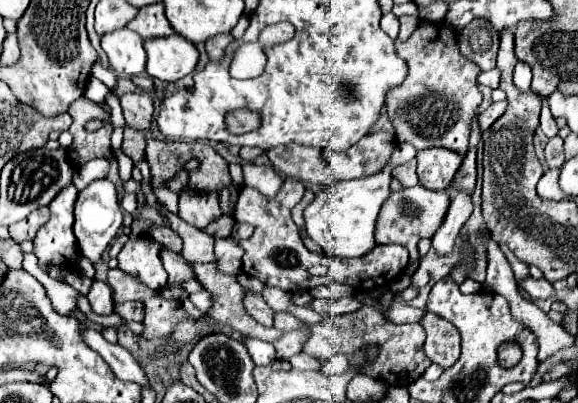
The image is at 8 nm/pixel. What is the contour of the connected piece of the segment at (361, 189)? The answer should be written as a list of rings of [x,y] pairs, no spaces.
[[[399,143],[389,165],[371,177],[365,179],[351,179],[339,181],[333,185],[327,185],[321,189],[313,203],[305,207],[305,223],[307,223],[307,235],[323,249],[325,255],[331,257],[363,257],[367,255],[377,243],[375,243],[375,223],[379,217],[379,211],[383,203],[387,201],[391,189],[391,169],[395,165],[401,165],[405,161],[411,161],[417,155],[417,151],[409,143]]]

